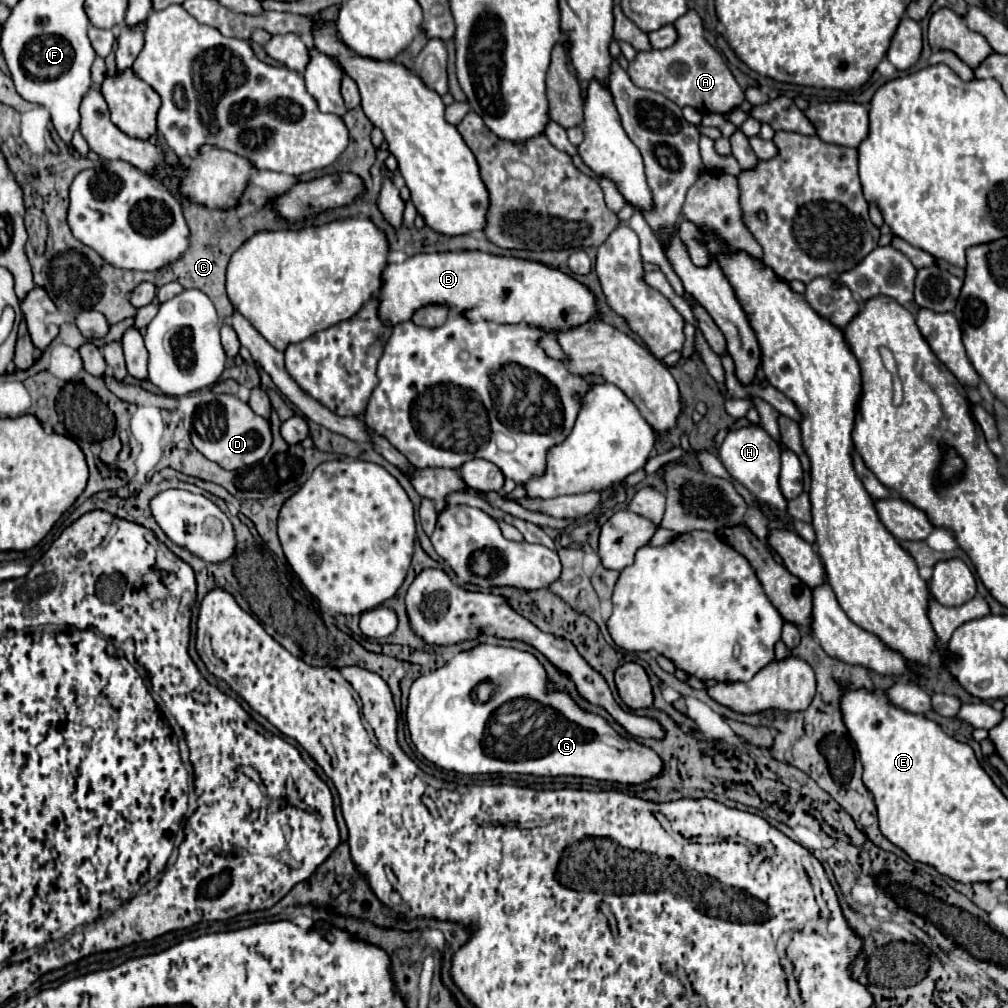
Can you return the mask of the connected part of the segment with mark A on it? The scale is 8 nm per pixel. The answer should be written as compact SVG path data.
M688 10L680 20L674 22L678 40L674 46L652 52L638 52L636 60L628 66L628 76L638 88L660 92L674 104L692 106L702 114L716 112L726 114L744 100L744 92L734 80L732 72L724 64L722 56L704 38L704 26L694 10Z

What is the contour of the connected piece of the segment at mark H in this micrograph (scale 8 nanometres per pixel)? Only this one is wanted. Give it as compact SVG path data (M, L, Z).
M744 426L744 428L730 428L720 450L720 462L728 470L728 474L746 486L760 502L786 510L786 498L782 496L778 488L778 474L780 474L780 448L778 444L768 436L768 432L762 426Z

